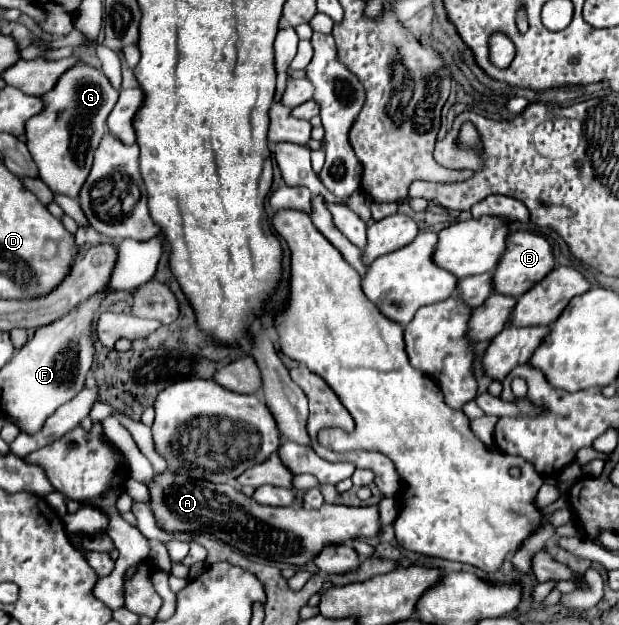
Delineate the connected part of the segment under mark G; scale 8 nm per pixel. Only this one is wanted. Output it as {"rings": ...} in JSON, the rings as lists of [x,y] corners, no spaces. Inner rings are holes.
{"rings":[[[75,63],[59,81],[51,93],[41,95],[45,105],[43,113],[37,113],[25,125],[25,137],[29,153],[39,169],[39,177],[49,185],[51,191],[77,197],[81,185],[85,183],[95,149],[107,133],[107,117],[117,103],[119,91],[109,83],[109,79],[89,63]]]}

